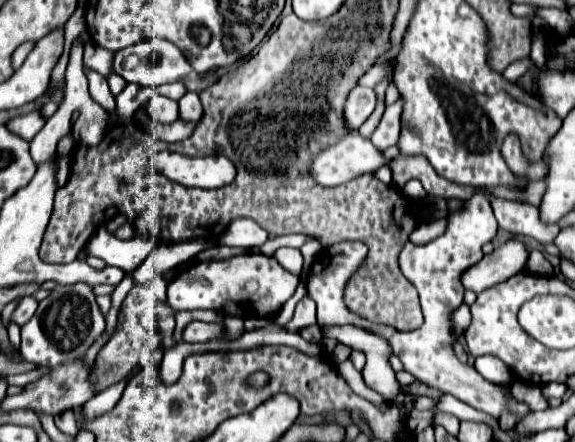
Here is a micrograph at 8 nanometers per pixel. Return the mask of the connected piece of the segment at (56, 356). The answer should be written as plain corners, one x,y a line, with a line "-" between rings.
70,284
58,286
38,304
36,314
22,326
22,344
20,354
26,362
36,366
56,368
64,362
72,362
86,354
86,350
94,344
94,340
104,332
106,322
96,304
94,292
88,284

